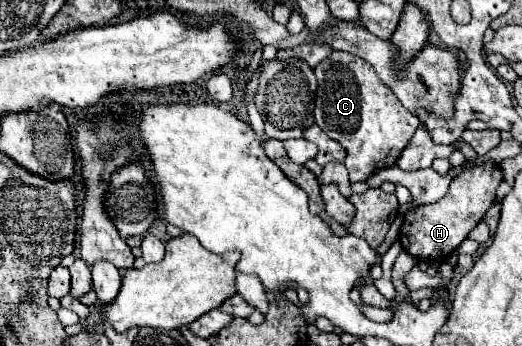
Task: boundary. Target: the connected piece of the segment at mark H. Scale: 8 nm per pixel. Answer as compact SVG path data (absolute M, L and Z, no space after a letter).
M490 160L462 170L458 176L452 178L448 194L444 198L440 198L434 204L410 208L404 214L404 224L400 230L402 248L416 258L444 260L446 256L450 256L462 244L462 240L466 240L468 232L484 218L486 210L492 206L496 198L496 188L500 186L500 182L502 170L498 164Z

